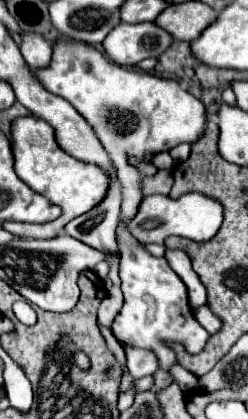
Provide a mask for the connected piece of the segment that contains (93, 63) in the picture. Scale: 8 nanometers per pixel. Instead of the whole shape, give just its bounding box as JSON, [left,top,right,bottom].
[35,42,207,218]

